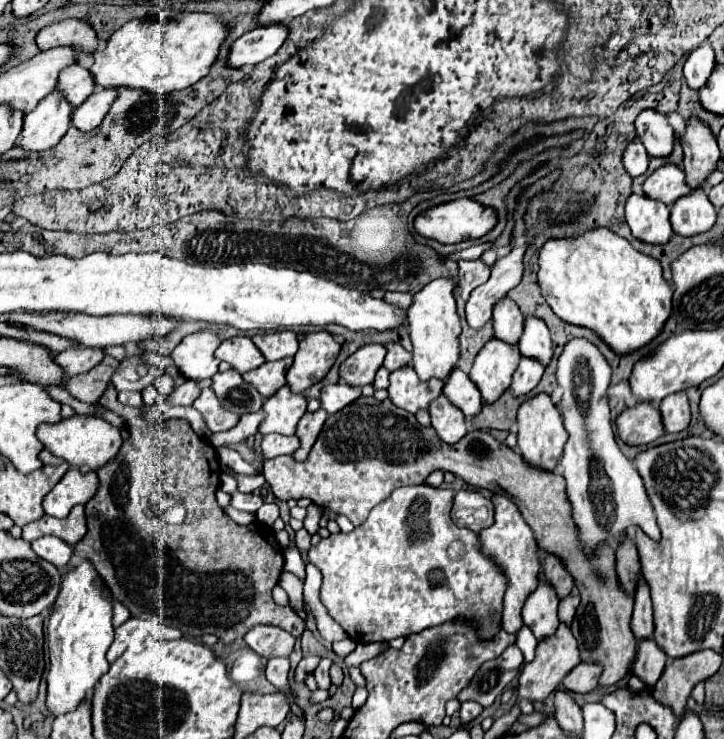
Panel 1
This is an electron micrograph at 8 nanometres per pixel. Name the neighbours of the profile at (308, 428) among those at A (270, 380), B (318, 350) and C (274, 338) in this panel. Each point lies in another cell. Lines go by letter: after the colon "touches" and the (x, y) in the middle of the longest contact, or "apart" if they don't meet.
A: apart
B: apart
C: apart

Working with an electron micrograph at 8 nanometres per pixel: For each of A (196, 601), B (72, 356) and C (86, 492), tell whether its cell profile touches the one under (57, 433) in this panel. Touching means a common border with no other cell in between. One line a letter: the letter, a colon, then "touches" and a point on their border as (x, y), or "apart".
A: touches (111, 458)
B: apart
C: touches (82, 470)

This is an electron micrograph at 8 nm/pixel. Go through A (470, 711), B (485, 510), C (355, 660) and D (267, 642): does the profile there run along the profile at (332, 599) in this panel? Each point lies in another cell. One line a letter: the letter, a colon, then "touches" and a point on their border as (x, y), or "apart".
A: apart
B: touches (454, 522)
C: touches (372, 642)
D: apart

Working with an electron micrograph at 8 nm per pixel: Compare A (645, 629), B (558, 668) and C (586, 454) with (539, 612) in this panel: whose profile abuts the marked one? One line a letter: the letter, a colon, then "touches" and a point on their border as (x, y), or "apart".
A: apart
B: touches (551, 634)
C: apart

